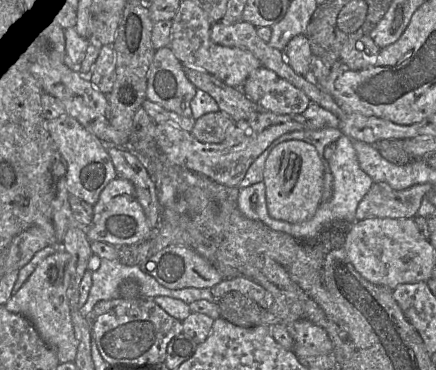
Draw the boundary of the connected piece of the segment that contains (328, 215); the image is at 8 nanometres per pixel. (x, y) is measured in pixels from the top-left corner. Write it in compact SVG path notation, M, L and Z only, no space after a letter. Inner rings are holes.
M342 134L336 142L336 150L329 160L330 170L333 175L333 195L327 202L320 204L315 214L308 220L298 223L275 219L269 215L266 204L266 187L264 182L239 189L238 209L249 219L257 220L272 230L286 233L294 238L314 238L322 231L327 230L333 223L353 223L356 221L356 209L373 185L373 180L360 167L353 140ZM257 195L257 203L251 203L251 196Z

